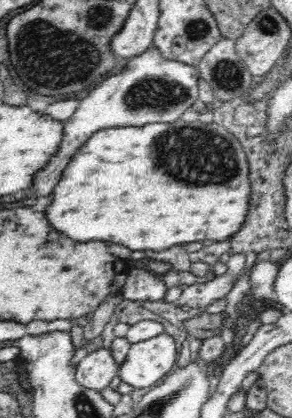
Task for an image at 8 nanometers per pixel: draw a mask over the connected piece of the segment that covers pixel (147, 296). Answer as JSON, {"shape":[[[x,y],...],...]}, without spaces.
{"shape":[[[132,268],[126,285],[122,289],[122,299],[132,301],[156,301],[156,303],[172,303],[168,299],[168,285],[160,276],[152,271]]]}

